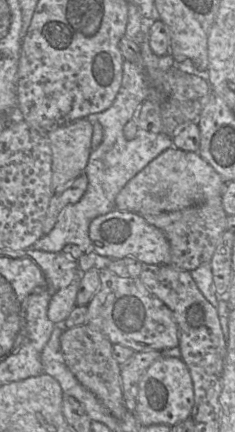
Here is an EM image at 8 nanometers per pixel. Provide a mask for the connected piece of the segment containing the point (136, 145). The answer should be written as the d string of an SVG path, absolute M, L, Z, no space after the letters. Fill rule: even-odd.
M125 60L121 87L113 104L101 113L84 118L99 122L103 128L102 142L91 151L83 173L88 178L88 186L84 195L77 203L65 207L52 230L30 248L59 253L67 244L75 244L84 252L91 250L89 226L92 220L115 210L115 199L122 188L152 160L167 149L173 148L171 138L164 132L149 133L139 130L132 140L127 140L124 136L125 124L134 119L139 107L148 97L149 86L145 74L139 66Z

